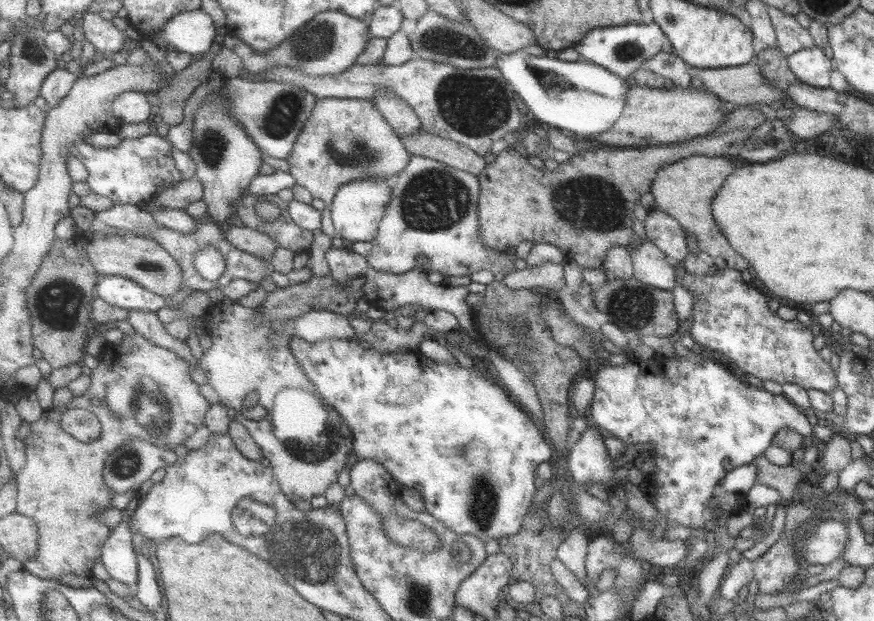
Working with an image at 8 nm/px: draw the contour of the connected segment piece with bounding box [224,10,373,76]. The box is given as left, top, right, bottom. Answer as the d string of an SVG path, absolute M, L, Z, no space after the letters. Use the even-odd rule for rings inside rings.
M329 10L319 13L313 21L307 22L307 25L287 38L283 44L267 50L264 54L256 52L250 44L232 33L224 36L224 46L242 58L244 70L249 73L261 74L278 67L286 67L301 70L303 74L311 76L333 76L333 74L345 73L349 68L357 65L359 56L365 52L372 37L368 20L349 16L345 12Z

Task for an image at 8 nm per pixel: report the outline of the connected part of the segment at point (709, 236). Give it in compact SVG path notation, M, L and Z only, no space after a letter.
M691 155L659 168L648 188L653 195L655 209L661 209L673 217L685 231L686 235L695 235L697 247L708 254L713 262L713 270L735 269L741 272L747 269L747 262L731 248L729 241L723 236L711 215L711 202L720 190L725 177L736 167L733 162L723 157L707 157Z

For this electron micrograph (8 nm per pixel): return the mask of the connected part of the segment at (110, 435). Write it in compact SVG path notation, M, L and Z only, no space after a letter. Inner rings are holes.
M123 334L119 343L106 343L102 347L98 366L90 374L88 390L79 397L73 397L59 411L44 410L41 418L31 424L28 436L22 440L27 448L27 465L17 474L18 505L16 512L31 517L39 526L38 554L20 565L39 578L58 580L65 574L91 577L91 568L102 558L103 545L111 536L111 527L101 521L103 510L111 508L115 491L106 483L104 471L109 457L133 438L174 449L184 444L197 428L206 425L206 417L212 404L202 395L202 386L191 378L189 362L167 347L157 346L143 334ZM83 408L93 412L101 422L102 434L98 440L85 444L62 428L62 413L70 409Z

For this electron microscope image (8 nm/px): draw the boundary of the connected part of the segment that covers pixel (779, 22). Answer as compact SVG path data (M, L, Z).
M767 6L775 33L775 48L786 58L797 50L812 48L813 39L806 28L801 27L794 15L785 14L778 8Z

